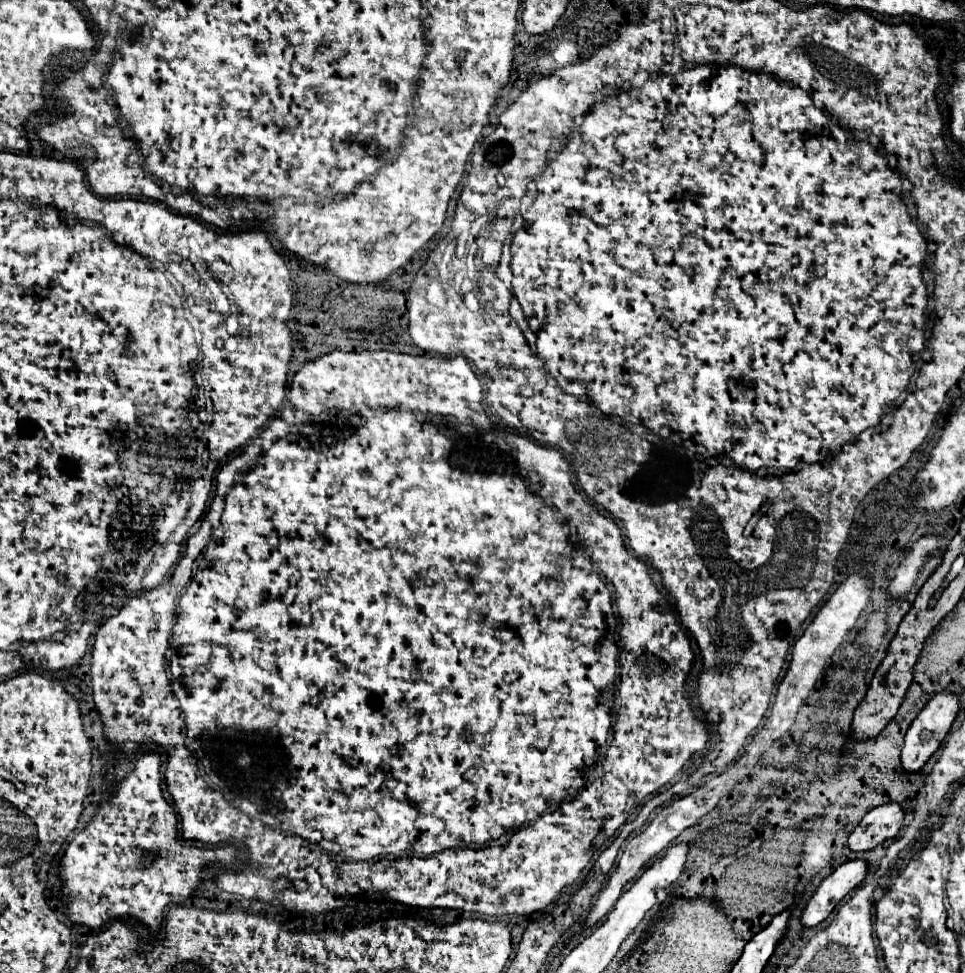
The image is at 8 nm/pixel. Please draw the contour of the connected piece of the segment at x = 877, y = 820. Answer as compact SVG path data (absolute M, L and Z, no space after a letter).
M886 802L882 806L876 806L860 820L856 830L850 834L848 846L856 852L864 852L864 850L876 848L878 844L890 838L896 838L896 834L904 824L904 818L906 818L906 812L896 802L894 804Z

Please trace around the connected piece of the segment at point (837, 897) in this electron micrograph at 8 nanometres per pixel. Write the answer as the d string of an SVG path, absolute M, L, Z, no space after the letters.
M848 860L846 864L838 866L814 892L812 900L808 902L802 924L804 926L818 926L822 920L830 916L834 906L850 892L854 890L870 872L870 864L866 860Z

